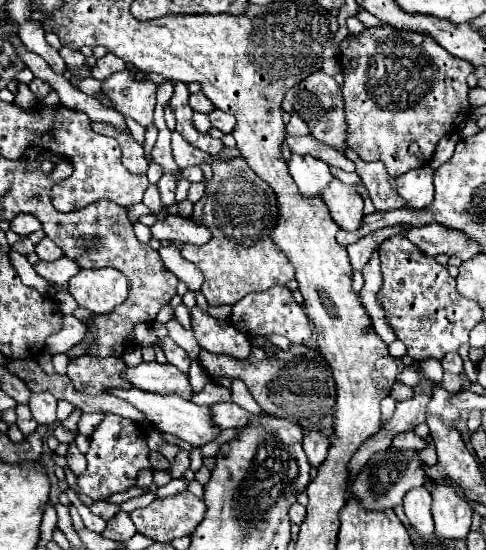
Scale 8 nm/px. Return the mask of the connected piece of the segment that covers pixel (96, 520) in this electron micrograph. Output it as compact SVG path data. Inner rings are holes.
M72 489L66 492L70 502L77 508L85 527L97 533L102 533L106 528L107 522L101 517L93 515L89 507L84 505Z

